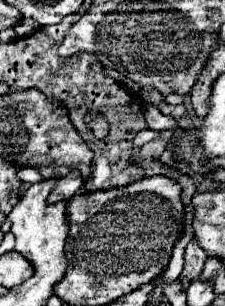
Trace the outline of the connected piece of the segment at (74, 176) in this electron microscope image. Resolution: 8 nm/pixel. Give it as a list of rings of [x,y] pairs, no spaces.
[[[70,171],[66,177],[56,181],[56,187],[48,195],[48,203],[58,203],[58,201],[70,201],[82,187],[82,175],[80,171]]]

